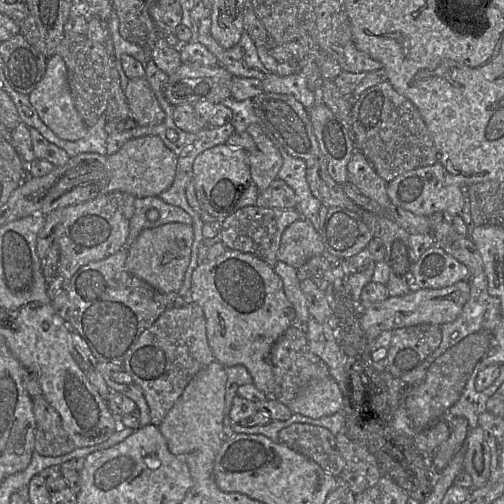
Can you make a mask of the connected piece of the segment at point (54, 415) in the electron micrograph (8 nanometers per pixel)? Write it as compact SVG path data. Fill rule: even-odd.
M42 394L32 401L36 423L34 450L46 457L62 456L73 451L76 446L64 430L57 411Z

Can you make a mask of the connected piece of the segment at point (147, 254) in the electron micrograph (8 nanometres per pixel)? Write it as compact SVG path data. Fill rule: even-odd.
M171 222L140 232L128 249L126 269L162 294L177 293L190 262L194 231L192 225Z

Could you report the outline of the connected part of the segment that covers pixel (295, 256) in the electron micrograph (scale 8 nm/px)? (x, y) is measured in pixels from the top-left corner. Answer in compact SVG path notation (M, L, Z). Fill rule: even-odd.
M300 218L284 230L278 250L278 261L298 269L323 252L325 246L320 234L309 221Z

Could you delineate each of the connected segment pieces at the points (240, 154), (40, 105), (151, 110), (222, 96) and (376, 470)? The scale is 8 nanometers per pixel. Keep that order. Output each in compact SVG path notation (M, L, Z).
M219 144L200 153L193 164L193 181L197 195L208 214L222 221L235 211L253 206L259 196L257 185L250 173L248 152Z
M54 54L48 58L45 73L29 94L29 100L43 123L59 138L77 141L87 134L89 128L74 106L68 84L67 67L60 55Z
M145 78L130 79L124 94L139 126L161 124L165 113Z
M182 63L168 76L164 88L165 98L173 106L192 104L204 100L214 104L231 97L233 76L221 65L204 66Z
M344 430L335 437L344 459L344 468L337 478L343 480L355 495L374 486L383 475L376 458L365 446L351 440Z

